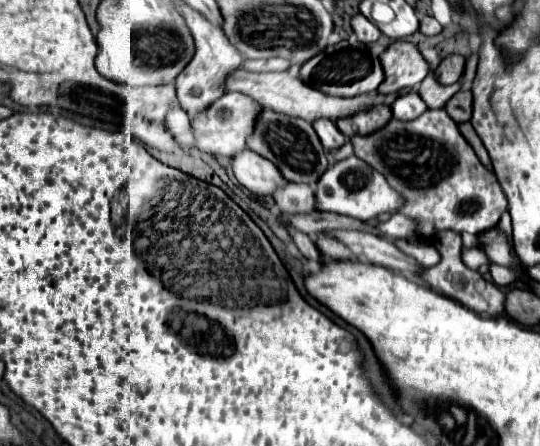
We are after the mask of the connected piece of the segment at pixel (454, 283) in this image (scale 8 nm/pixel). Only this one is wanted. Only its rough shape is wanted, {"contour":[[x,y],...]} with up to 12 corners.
{"contour":[[461,235],[433,240],[441,261],[421,273],[475,313],[505,313],[505,293],[463,265]]}

